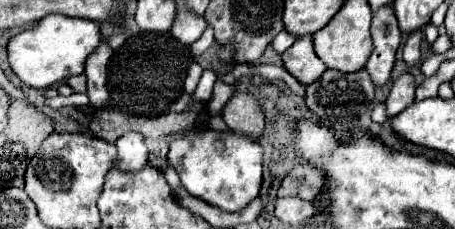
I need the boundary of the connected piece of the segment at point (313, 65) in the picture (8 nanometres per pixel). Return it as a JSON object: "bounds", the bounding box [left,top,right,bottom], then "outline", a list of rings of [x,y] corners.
{"bounds":[283,36,327,86],"outline":[[[311,36],[297,38],[295,44],[287,52],[283,52],[283,66],[305,86],[321,78],[321,74],[327,70],[327,66],[319,60],[319,56],[313,50]]]}

